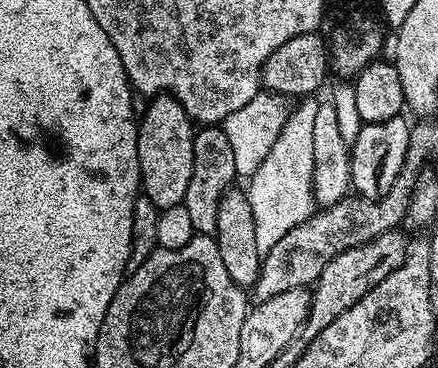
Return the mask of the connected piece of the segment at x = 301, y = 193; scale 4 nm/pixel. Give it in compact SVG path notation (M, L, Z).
M307 97L299 108L288 114L273 149L269 149L265 161L257 168L257 173L249 176L245 194L249 207L253 209L253 225L257 232L257 253L265 256L289 229L297 229L311 215L315 214L315 190L313 189L313 120L316 117L320 100Z

